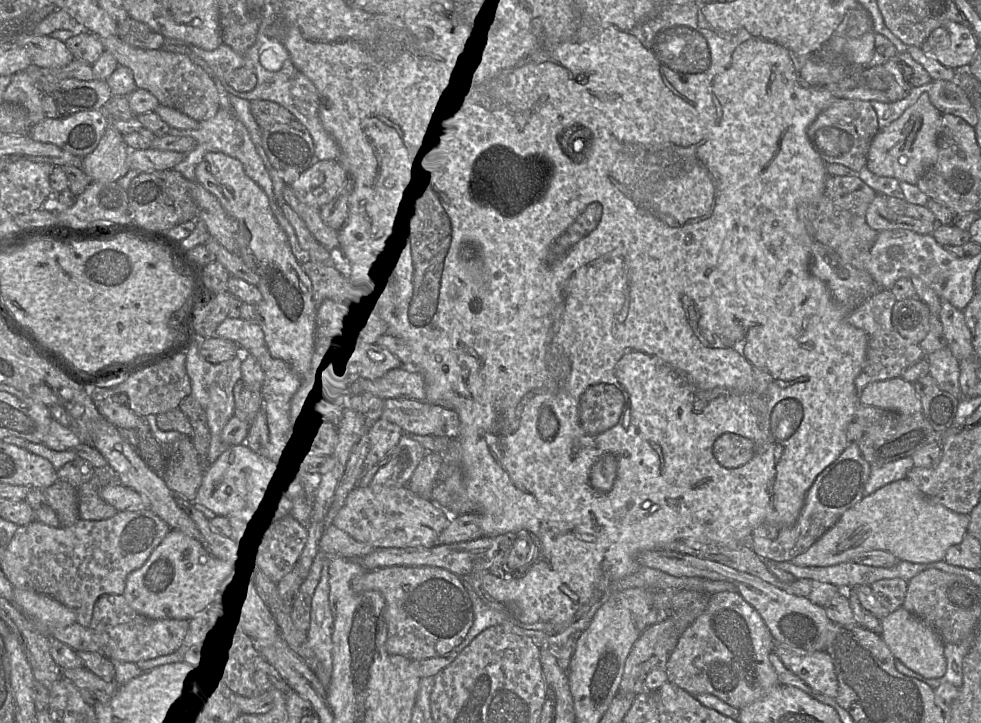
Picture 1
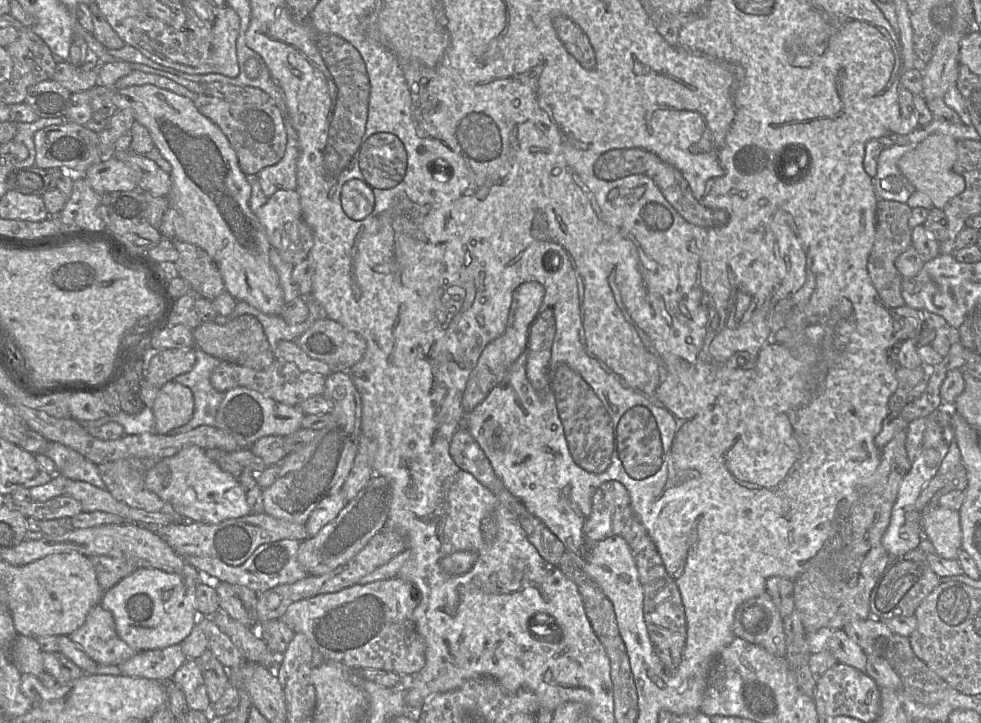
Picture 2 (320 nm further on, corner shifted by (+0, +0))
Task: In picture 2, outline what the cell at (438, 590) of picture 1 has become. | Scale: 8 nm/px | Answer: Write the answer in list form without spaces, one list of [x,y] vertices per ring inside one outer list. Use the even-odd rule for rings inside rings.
[[[394,577],[368,584],[356,584],[335,593],[325,593],[292,603],[280,618],[294,633],[304,634],[313,650],[319,650],[325,660],[345,664],[352,670],[381,669],[402,676],[411,676],[425,665],[425,643],[418,634],[413,611],[421,599],[420,592],[410,582]]]

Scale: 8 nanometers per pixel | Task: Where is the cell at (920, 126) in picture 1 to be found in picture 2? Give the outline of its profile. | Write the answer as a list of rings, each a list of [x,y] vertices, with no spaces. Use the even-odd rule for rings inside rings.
[[[945,134],[927,136],[913,150],[905,153],[898,161],[898,168],[916,190],[926,194],[933,207],[943,210],[946,203],[965,189],[965,180],[954,172],[957,160],[956,140]]]

